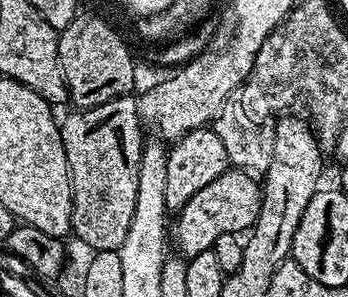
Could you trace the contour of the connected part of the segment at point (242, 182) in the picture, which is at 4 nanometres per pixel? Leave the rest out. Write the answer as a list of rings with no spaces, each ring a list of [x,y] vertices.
[[[231,167],[220,178],[208,182],[204,190],[196,190],[182,208],[177,209],[178,221],[172,224],[172,244],[183,257],[189,258],[213,249],[220,234],[245,233],[253,229],[262,205],[262,190],[259,181],[248,172]]]

